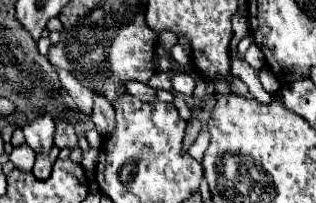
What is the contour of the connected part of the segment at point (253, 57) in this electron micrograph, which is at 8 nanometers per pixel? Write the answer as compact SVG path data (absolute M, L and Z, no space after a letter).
M255 43L247 49L245 61L247 61L251 67L255 67L255 69L261 69L261 67L265 65L265 59L263 59L263 55L261 55L261 49L259 49Z

